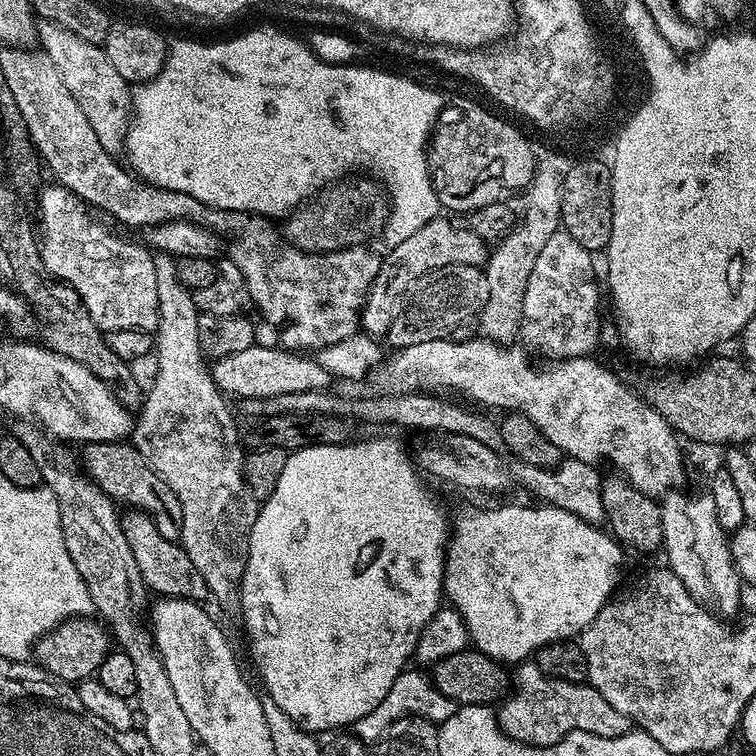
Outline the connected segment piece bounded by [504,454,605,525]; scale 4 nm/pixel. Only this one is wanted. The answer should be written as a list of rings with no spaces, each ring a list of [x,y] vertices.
[[[511,454],[504,456],[504,465],[509,477],[522,484],[526,491],[533,492],[537,501],[552,504],[562,510],[570,510],[570,514],[578,514],[586,522],[599,525],[605,519],[602,494],[600,493],[602,473],[600,468],[571,458],[561,459],[554,468],[532,466],[522,462],[522,458]]]

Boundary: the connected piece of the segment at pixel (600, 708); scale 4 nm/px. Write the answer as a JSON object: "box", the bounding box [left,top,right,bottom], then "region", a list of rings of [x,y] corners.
{"box":[498,662,630,748],"region":[[[534,662],[521,663],[516,670],[514,687],[505,695],[498,708],[500,729],[511,740],[545,748],[557,744],[571,732],[589,732],[602,738],[615,738],[629,732],[630,721],[626,714],[614,710],[590,683],[575,684],[555,680],[553,676],[546,675]]]}

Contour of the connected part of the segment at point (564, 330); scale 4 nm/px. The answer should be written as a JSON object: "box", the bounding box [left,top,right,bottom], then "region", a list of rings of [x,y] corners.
{"box":[520,230,602,362],"region":[[[557,230],[550,238],[550,242],[546,242],[546,246],[542,246],[542,254],[538,254],[538,262],[534,262],[534,270],[530,270],[530,282],[526,282],[526,298],[522,302],[522,322],[520,323],[520,336],[523,343],[537,357],[545,356],[543,359],[548,362],[555,362],[558,360],[570,360],[578,358],[579,356],[592,356],[595,353],[595,348],[600,344],[600,292],[602,296],[602,288],[596,285],[596,272],[592,269],[592,260],[594,260],[593,253],[588,252],[582,246],[578,246],[578,242],[574,242],[574,238],[570,238],[570,234],[563,230]]]}

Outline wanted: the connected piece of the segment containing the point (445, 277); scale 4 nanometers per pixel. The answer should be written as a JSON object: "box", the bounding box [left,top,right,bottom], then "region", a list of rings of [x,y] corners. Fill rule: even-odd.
{"box":[386,264,488,350],"region":[[[455,264],[425,272],[410,293],[404,324],[392,323],[386,337],[387,343],[392,343],[392,348],[399,350],[418,346],[418,342],[466,340],[475,337],[480,326],[480,315],[487,301],[488,282],[477,266]]]}

